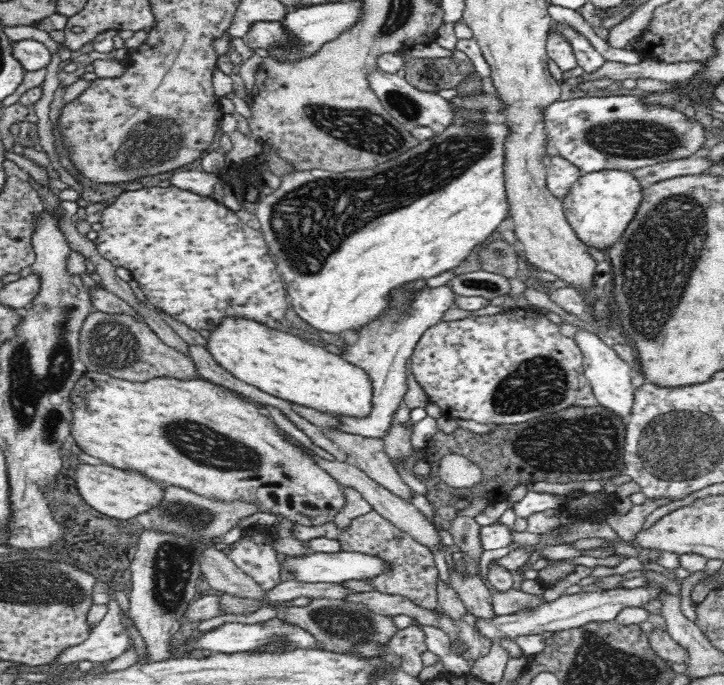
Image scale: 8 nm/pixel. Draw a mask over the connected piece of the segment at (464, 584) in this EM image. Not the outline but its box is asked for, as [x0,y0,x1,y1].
[449,563,497,619]

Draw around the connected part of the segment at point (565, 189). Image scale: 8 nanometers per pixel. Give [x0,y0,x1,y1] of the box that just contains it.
[545,153,583,199]

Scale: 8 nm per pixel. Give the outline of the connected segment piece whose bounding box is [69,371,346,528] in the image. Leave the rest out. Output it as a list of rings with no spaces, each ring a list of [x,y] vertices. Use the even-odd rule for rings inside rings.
[[[85,372],[76,382],[69,394],[69,409],[72,411],[70,436],[71,443],[76,443],[82,453],[90,454],[109,466],[120,470],[134,470],[166,485],[174,485],[190,490],[199,496],[212,498],[219,502],[234,502],[242,500],[249,504],[257,504],[259,510],[264,513],[281,514],[284,519],[294,521],[294,524],[302,526],[315,526],[332,524],[334,518],[346,504],[342,486],[334,480],[327,471],[316,464],[316,461],[308,455],[308,451],[301,444],[296,445],[294,438],[282,431],[269,415],[261,407],[235,391],[217,385],[212,381],[202,378],[180,380],[170,377],[156,377],[146,382],[132,382],[120,378],[114,378],[108,374],[99,372]]]

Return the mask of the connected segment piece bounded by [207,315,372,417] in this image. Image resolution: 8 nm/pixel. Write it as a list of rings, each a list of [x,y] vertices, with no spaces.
[[[226,315],[220,319],[220,322],[216,325],[216,328],[211,332],[210,337],[207,339],[208,352],[213,356],[213,359],[229,373],[232,373],[236,378],[247,382],[249,385],[256,386],[257,389],[263,390],[265,393],[274,395],[278,398],[282,398],[289,403],[298,403],[302,406],[308,406],[320,410],[320,412],[328,412],[332,416],[344,416],[344,417],[365,417],[372,408],[372,381],[369,379],[368,374],[361,368],[354,366],[351,362],[346,362],[341,355],[334,354],[326,351],[319,346],[319,343],[314,343],[305,339],[300,339],[289,332],[282,332],[280,328],[273,329],[260,322],[256,322],[246,317],[240,317],[240,315]]]

